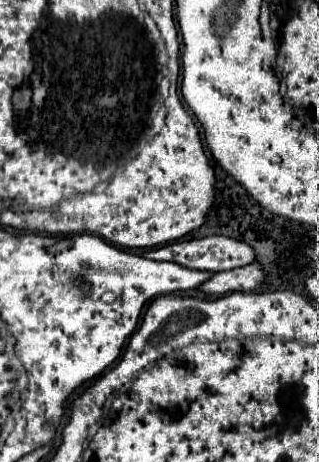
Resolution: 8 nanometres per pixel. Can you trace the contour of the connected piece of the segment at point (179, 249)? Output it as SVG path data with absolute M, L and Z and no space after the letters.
M207 236L207 238L173 242L173 244L157 248L157 250L149 250L149 252L145 252L145 256L151 258L151 260L177 262L177 264L181 264L185 268L193 268L193 270L223 272L223 270L233 270L233 268L251 264L255 260L255 250L249 244L245 244L243 240L235 240L235 238L229 238L229 236Z

